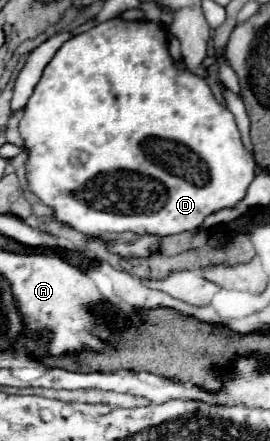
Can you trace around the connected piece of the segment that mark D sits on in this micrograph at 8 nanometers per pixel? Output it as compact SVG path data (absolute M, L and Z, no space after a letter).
M116 16L64 42L50 60L50 64L46 66L34 94L24 106L24 116L18 124L18 132L24 140L24 150L28 154L26 180L30 192L36 194L40 202L52 208L58 222L68 224L86 236L102 236L112 232L136 232L136 234L150 232L170 236L190 232L200 228L208 214L218 212L222 208L230 208L236 202L240 202L246 196L250 182L254 180L254 158L240 140L240 132L232 112L214 98L204 78L192 74L182 60L174 60L170 56L166 28L150 20L124 20L122 16Z

